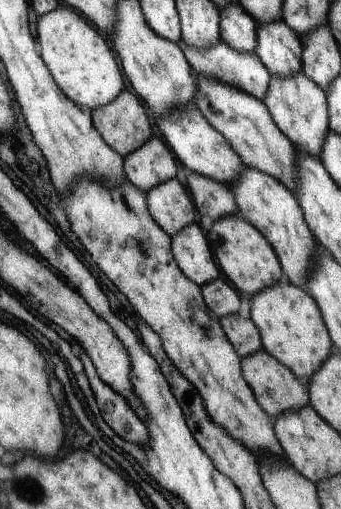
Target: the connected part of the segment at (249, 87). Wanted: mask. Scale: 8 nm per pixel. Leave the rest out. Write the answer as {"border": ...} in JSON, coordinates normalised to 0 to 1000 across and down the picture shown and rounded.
{"border":[[[534,79],[522,83],[522,88],[543,100],[545,112],[554,116],[557,128],[569,132],[569,141],[578,147],[604,147],[607,153],[630,153],[630,157],[642,153],[654,165],[689,169],[695,177],[713,177],[713,181],[748,189],[757,196],[771,198],[771,193],[780,193],[783,177],[792,171],[795,145],[789,134],[760,116],[754,106],[742,102],[721,106],[721,102],[686,98],[654,79],[604,96],[557,92]]]}

